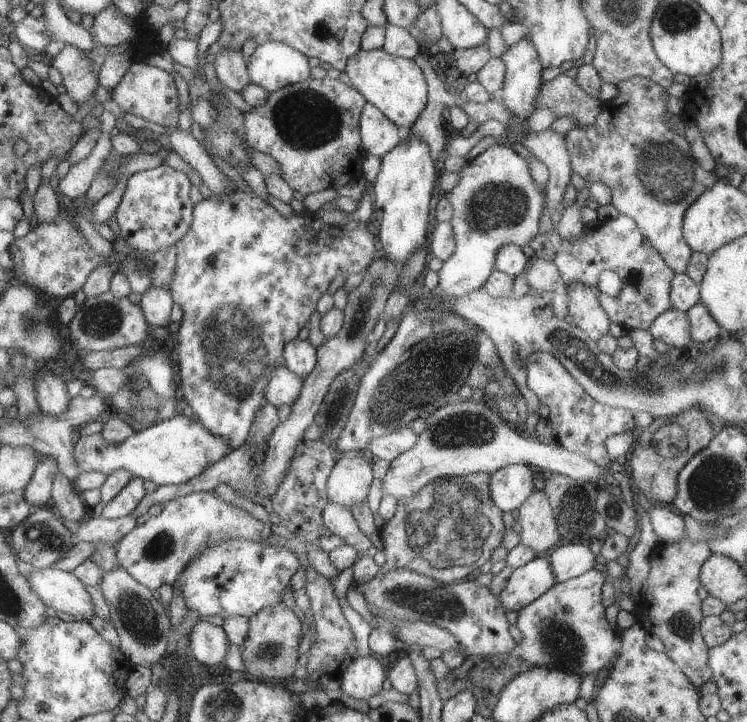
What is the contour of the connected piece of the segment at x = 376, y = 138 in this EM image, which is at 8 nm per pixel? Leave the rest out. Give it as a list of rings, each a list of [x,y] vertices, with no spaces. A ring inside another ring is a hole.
[[[367,102],[361,110],[358,128],[364,154],[383,157],[402,140],[399,138],[399,130]]]

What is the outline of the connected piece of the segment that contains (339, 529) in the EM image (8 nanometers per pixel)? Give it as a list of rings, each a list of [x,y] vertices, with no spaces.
[[[328,503],[322,513],[323,525],[357,552],[365,553],[372,546],[369,538],[357,527],[353,516],[345,508]]]

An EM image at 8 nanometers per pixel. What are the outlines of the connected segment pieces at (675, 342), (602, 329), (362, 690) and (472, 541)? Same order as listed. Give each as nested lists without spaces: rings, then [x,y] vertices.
[[[668,309],[659,314],[647,328],[654,340],[674,348],[677,352],[691,345],[689,324],[686,315],[676,309]]]
[[[580,283],[567,285],[566,290],[567,311],[573,319],[571,324],[585,332],[592,342],[600,340],[608,333],[610,323],[597,298]]]
[[[358,657],[345,668],[340,679],[340,690],[345,695],[367,701],[381,690],[385,670],[375,657]]]
[[[486,473],[434,478],[413,497],[397,499],[395,515],[377,532],[386,557],[379,571],[385,573],[402,567],[436,582],[448,584],[464,580],[473,570],[481,568],[481,565],[490,560],[493,550],[501,545],[505,532],[502,513],[490,500],[489,478]]]

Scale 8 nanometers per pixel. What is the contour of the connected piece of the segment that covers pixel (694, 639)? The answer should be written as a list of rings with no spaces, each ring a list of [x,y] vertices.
[[[682,539],[667,544],[657,543],[650,553],[647,589],[637,600],[635,611],[632,612],[636,623],[663,643],[663,653],[695,688],[712,678],[708,666],[708,647],[700,634],[700,623],[704,617],[696,592],[700,585],[701,566],[709,556],[712,553],[705,541]]]

